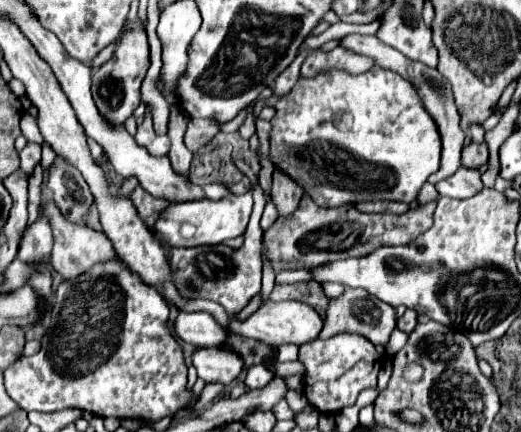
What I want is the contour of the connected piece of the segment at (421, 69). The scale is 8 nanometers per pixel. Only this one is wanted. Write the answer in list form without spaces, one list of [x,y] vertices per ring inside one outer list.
[[[347,35],[341,39],[341,45],[355,51],[355,53],[361,53],[361,55],[369,55],[375,59],[375,63],[383,69],[389,69],[389,71],[395,71],[399,73],[403,79],[411,81],[411,85],[415,87],[415,91],[419,91],[419,97],[423,99],[423,107],[427,107],[427,113],[435,119],[435,125],[439,127],[439,135],[441,135],[441,167],[435,175],[431,175],[431,179],[427,179],[429,183],[437,183],[441,179],[447,179],[449,175],[455,173],[455,169],[461,165],[461,149],[463,149],[463,143],[465,143],[465,131],[459,127],[459,111],[455,107],[455,101],[453,101],[453,91],[451,91],[451,85],[447,83],[447,79],[443,79],[439,75],[437,69],[431,69],[423,63],[415,63],[411,59],[407,59],[405,55],[401,55],[397,49],[393,47],[387,47],[385,43],[381,43],[377,37],[373,35]]]

